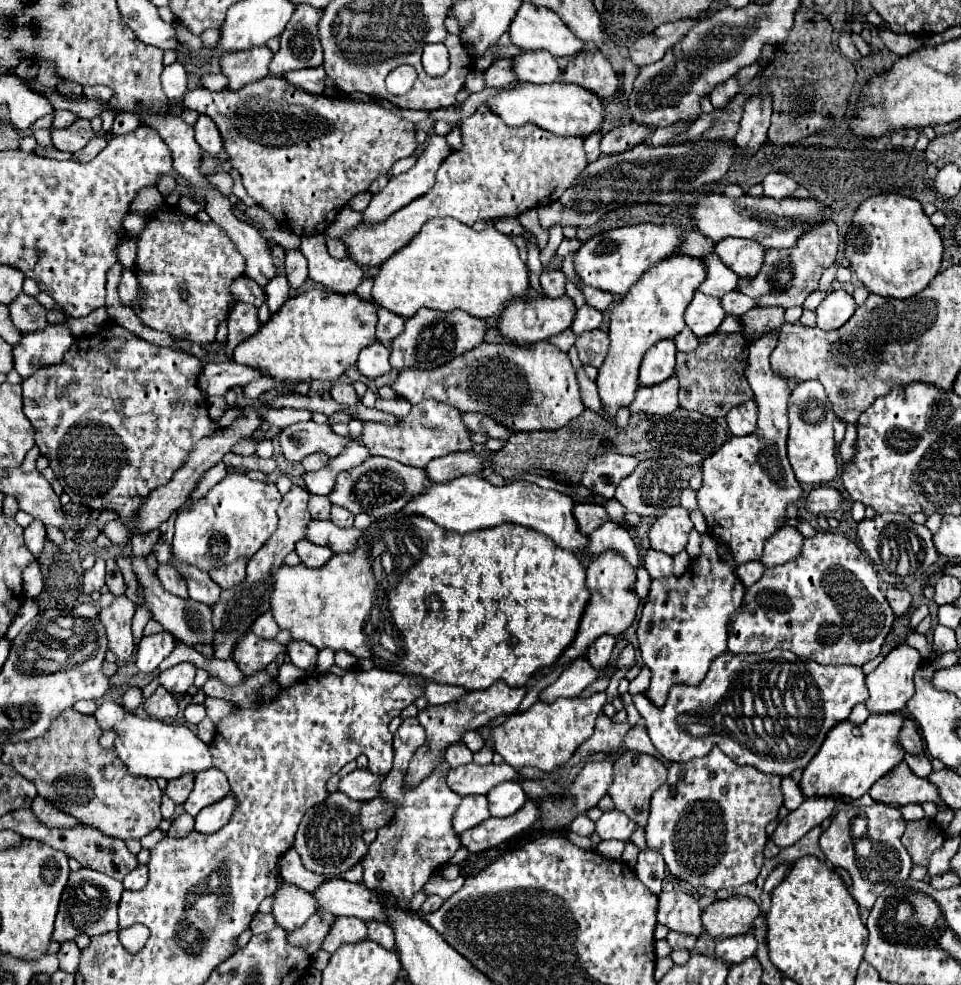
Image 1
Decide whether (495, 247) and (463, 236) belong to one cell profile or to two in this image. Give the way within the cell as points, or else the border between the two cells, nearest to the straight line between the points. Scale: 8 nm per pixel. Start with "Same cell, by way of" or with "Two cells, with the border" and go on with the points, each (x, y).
Same cell, by way of (463, 242)

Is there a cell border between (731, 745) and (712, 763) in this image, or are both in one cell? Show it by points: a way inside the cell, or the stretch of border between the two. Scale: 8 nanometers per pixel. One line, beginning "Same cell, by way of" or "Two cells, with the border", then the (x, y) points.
Two cells, with the border (685, 762), (690, 762), (695, 760), (695, 758), (702, 758), (711, 751), (712, 747), (717, 747), (738, 765), (750, 766)

